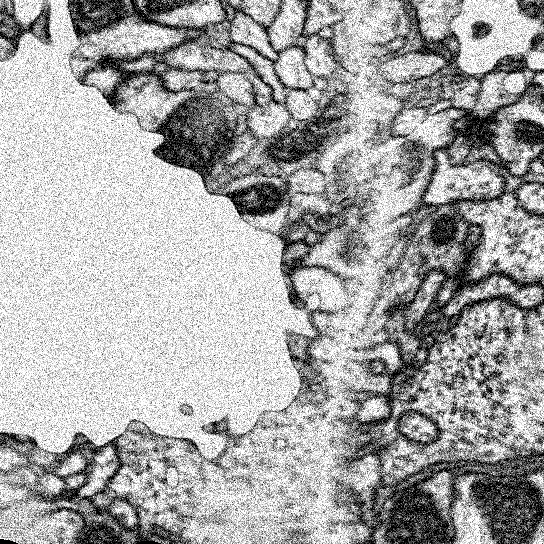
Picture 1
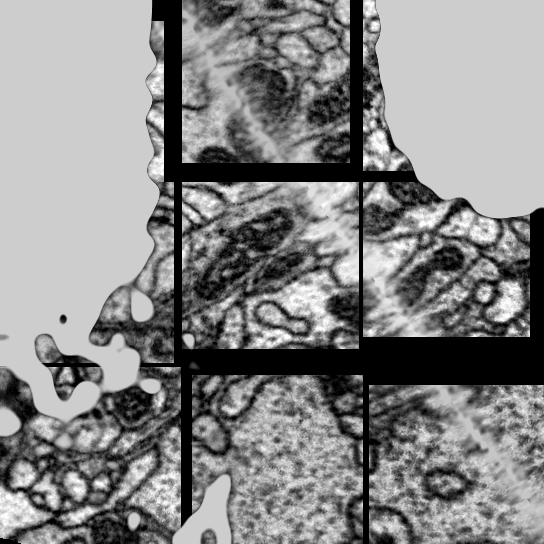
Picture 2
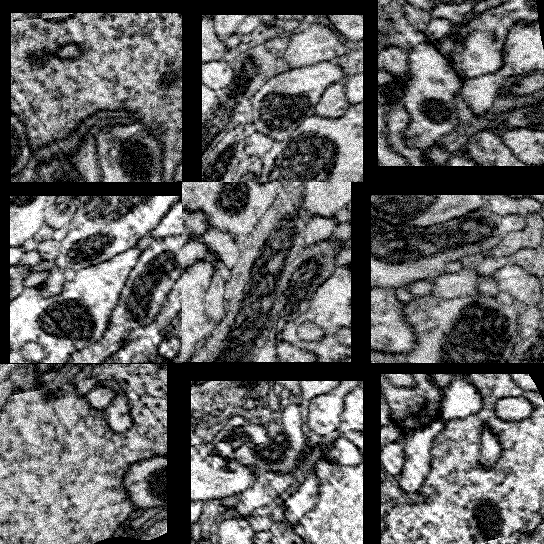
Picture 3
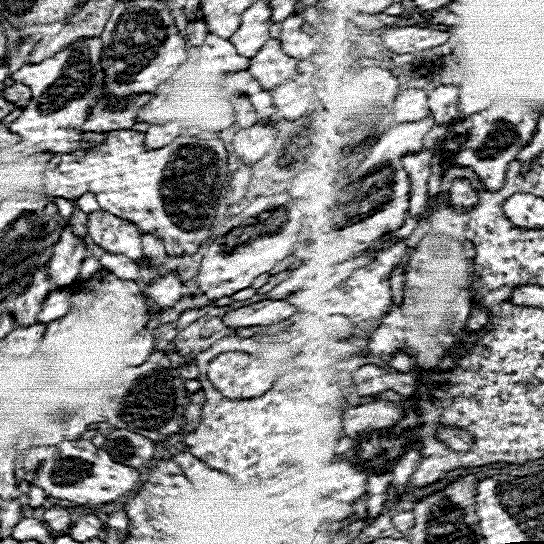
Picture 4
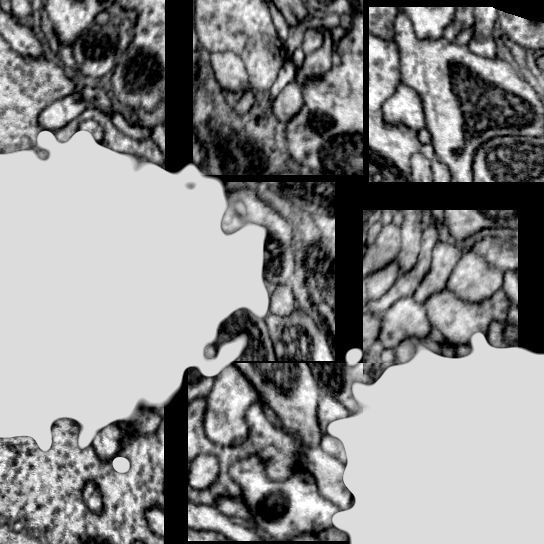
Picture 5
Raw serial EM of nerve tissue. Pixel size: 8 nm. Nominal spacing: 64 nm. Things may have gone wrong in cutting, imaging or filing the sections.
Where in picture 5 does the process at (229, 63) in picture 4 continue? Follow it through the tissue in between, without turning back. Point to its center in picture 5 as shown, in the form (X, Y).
(444, 258)

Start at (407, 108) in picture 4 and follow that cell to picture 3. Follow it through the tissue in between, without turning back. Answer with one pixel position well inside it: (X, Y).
(332, 104)

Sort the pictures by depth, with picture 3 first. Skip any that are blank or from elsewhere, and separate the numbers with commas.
3, 2, 5, 1, 4

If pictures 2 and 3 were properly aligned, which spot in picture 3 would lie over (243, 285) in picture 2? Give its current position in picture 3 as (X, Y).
(277, 314)

